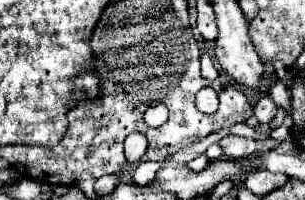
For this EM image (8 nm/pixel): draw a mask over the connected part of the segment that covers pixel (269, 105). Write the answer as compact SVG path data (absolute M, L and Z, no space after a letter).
M268 96L260 98L254 106L254 116L260 120L260 124L268 124L276 116L276 112L278 112L278 106Z

